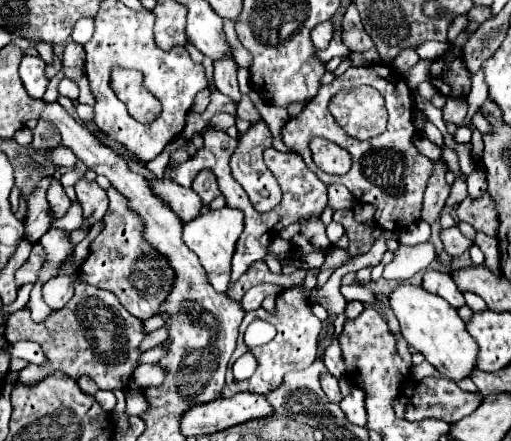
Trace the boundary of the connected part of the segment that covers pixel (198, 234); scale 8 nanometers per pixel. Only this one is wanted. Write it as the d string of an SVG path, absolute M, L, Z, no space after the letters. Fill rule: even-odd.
M225 207L219 211L207 211L201 217L185 223L183 227L183 243L199 257L207 273L207 281L217 293L225 293L229 287L231 257L235 253L235 243L237 243L237 237L241 235L241 229L243 229L243 213L237 209L225 209Z

